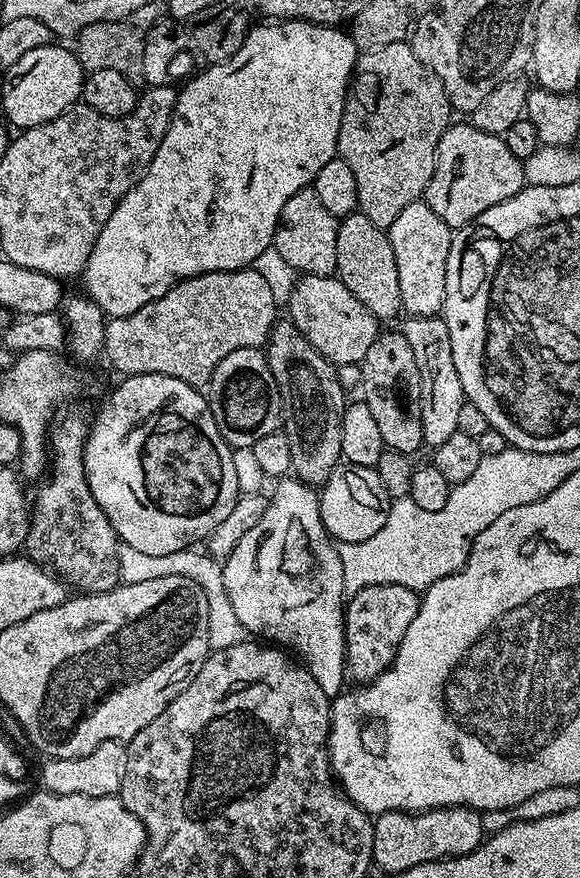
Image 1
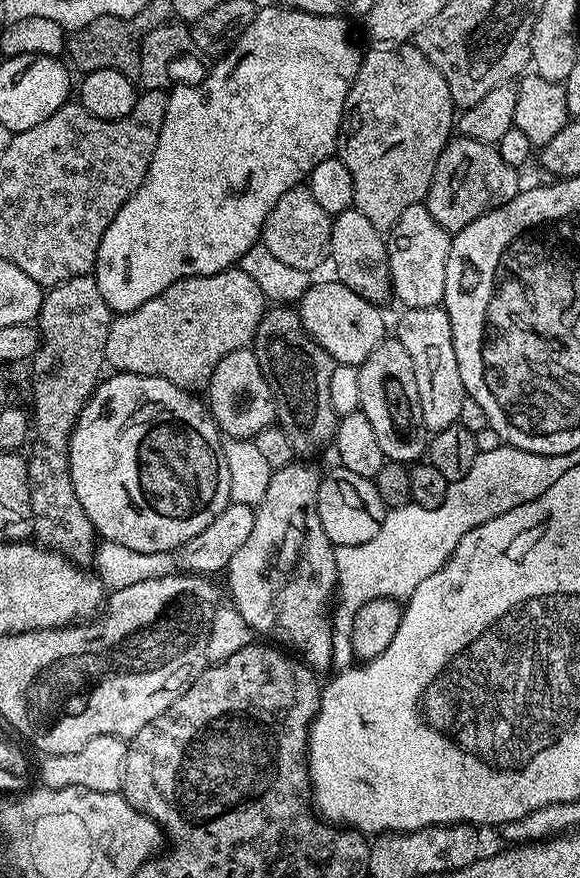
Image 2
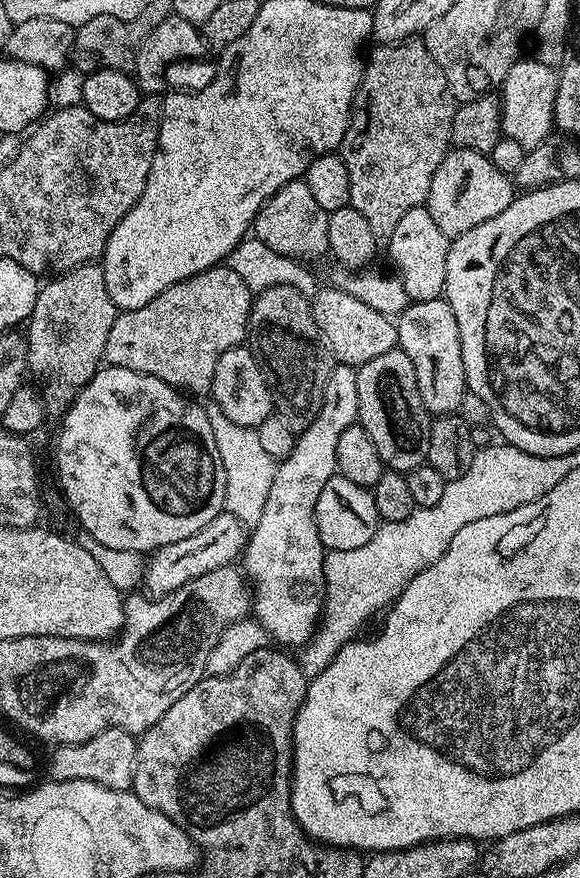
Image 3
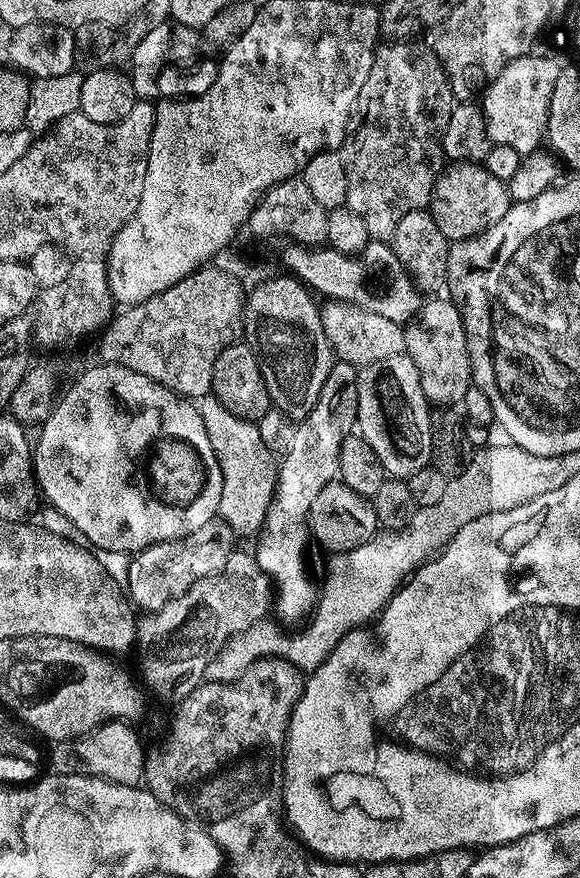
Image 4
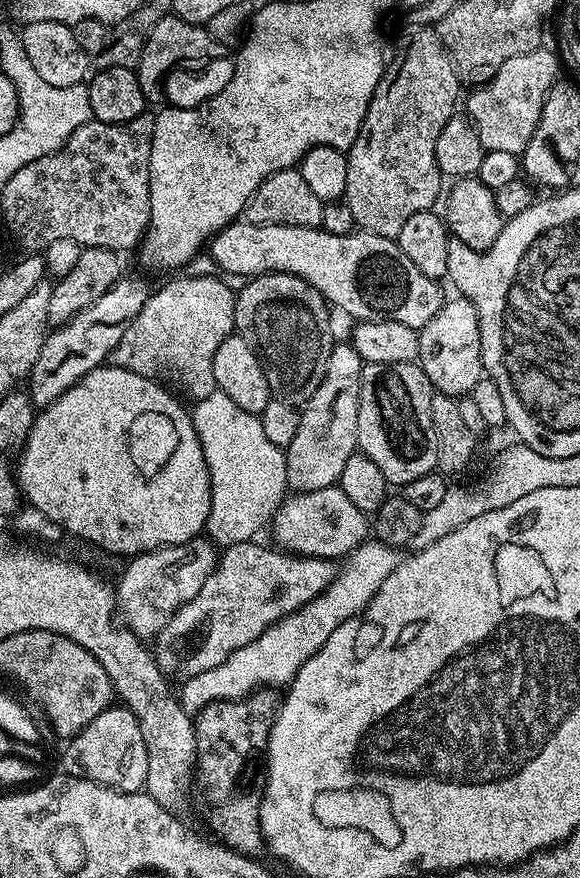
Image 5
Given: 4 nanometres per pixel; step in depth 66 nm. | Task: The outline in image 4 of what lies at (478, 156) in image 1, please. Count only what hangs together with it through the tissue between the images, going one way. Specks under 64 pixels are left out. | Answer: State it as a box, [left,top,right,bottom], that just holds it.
[430,162,510,242]

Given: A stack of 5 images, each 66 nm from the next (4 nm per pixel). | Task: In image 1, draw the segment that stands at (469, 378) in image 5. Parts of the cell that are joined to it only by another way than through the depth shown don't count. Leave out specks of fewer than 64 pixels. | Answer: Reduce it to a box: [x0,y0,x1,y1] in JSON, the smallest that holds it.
[402,315,466,450]

